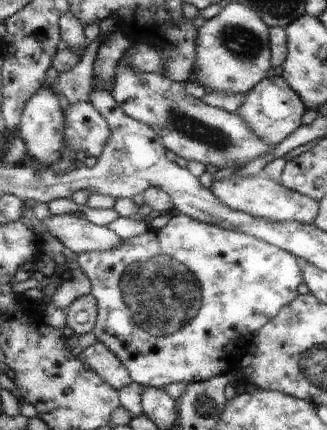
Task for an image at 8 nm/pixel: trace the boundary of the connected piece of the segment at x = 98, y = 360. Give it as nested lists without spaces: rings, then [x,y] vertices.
[[[99,340],[84,349],[79,354],[79,358],[87,368],[98,372],[99,376],[102,376],[103,380],[109,382],[113,388],[121,390],[134,382],[126,364],[123,364],[123,361]]]

